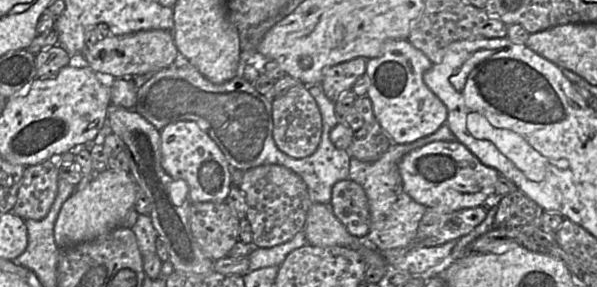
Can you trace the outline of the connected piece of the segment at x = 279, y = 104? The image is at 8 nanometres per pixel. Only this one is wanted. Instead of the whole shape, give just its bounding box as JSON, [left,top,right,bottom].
[272,86,322,158]

